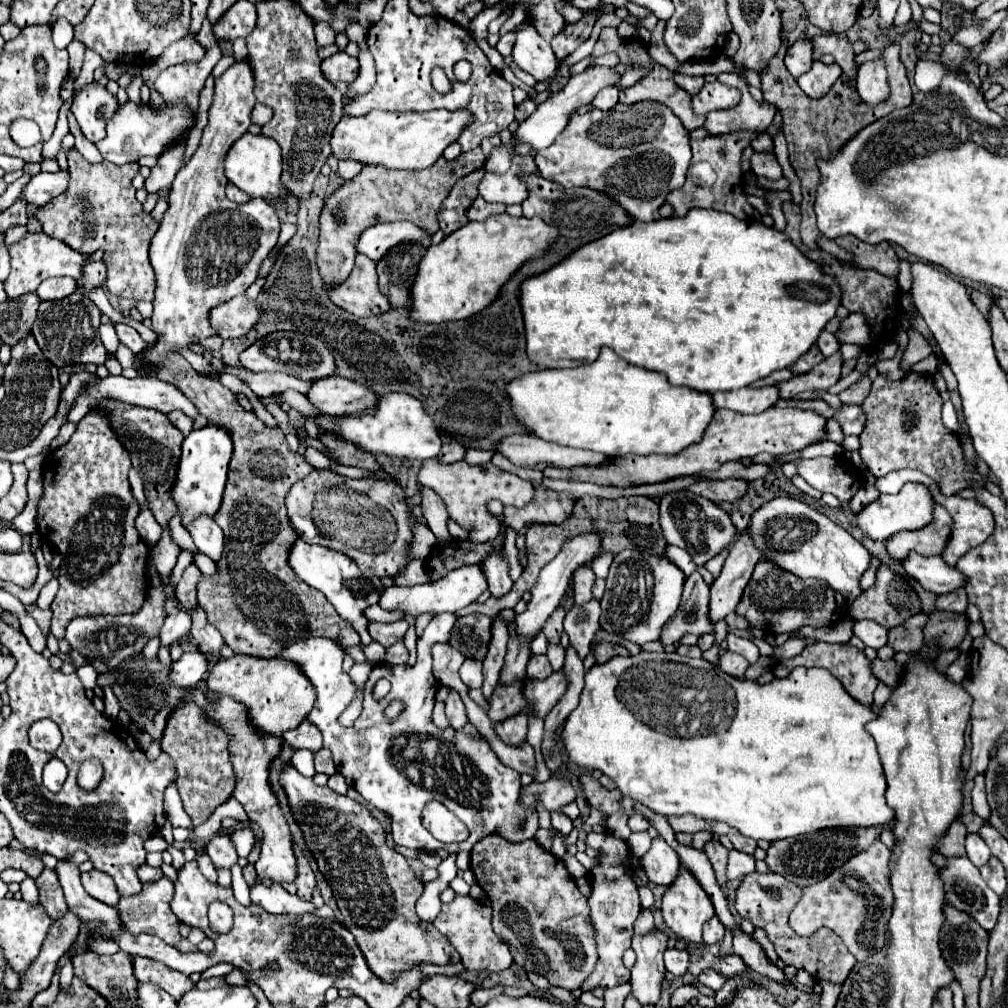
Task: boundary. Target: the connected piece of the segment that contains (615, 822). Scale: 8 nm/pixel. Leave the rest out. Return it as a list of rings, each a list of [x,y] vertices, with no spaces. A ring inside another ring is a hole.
[[[615,813],[608,817],[608,830],[615,836],[624,841],[627,841],[631,835],[631,830],[628,827],[628,816],[621,813]]]

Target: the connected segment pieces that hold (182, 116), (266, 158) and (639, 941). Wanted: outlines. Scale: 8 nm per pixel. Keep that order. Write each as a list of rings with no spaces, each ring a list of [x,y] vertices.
[[[134,101],[120,103],[116,113],[106,123],[106,137],[98,143],[100,153],[106,161],[114,165],[126,165],[134,163],[144,155],[160,157],[168,147],[184,141],[190,133],[190,129],[196,125],[196,113],[188,107],[186,101],[174,101],[170,105],[170,117],[166,113],[158,113],[152,107],[138,107]]]
[[[242,135],[232,149],[226,155],[226,177],[232,181],[238,189],[242,189],[248,197],[260,197],[260,199],[282,199],[288,195],[288,189],[282,185],[282,157],[280,157],[280,145],[272,141],[270,137]]]
[[[660,929],[632,937],[636,963],[632,967],[630,983],[632,983],[632,995],[642,1005],[656,1005],[660,999],[660,989],[666,971],[662,963],[666,943],[668,943],[668,935]]]

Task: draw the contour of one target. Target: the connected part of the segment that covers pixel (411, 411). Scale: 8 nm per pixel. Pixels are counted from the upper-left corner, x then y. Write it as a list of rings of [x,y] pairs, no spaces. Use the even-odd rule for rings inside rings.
[[[388,393],[380,395],[376,415],[356,415],[356,417],[338,417],[336,423],[340,425],[340,437],[346,441],[356,443],[364,451],[372,451],[374,455],[386,453],[390,457],[400,459],[430,459],[440,453],[440,431],[428,413],[422,409],[420,401],[408,397],[406,393]]]

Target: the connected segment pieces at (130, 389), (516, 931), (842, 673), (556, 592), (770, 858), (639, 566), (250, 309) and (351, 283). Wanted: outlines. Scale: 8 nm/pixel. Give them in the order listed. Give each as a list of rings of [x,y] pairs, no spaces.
[[[108,375],[106,379],[92,379],[92,381],[86,383],[84,391],[72,403],[72,409],[70,409],[68,419],[74,421],[74,423],[78,423],[92,407],[96,407],[104,399],[112,399],[112,401],[120,401],[120,403],[130,403],[130,405],[140,405],[140,407],[148,407],[148,409],[162,411],[162,413],[170,413],[174,409],[180,409],[188,417],[196,417],[198,415],[198,411],[194,409],[192,401],[188,401],[174,385],[168,385],[166,381],[160,381],[156,377],[142,377],[142,375],[138,375],[134,379],[126,379],[122,375],[118,375],[118,377]]]
[[[490,835],[474,845],[470,869],[474,871],[476,883],[484,889],[492,903],[492,929],[510,947],[514,963],[526,971],[544,975],[550,985],[564,987],[568,991],[578,989],[582,981],[592,973],[598,961],[598,953],[592,925],[588,923],[588,901],[578,891],[574,877],[568,873],[562,859],[544,851],[534,839],[512,845],[496,835]]]
[[[814,643],[814,645],[806,645],[804,647],[804,651],[798,655],[798,657],[792,657],[792,659],[782,659],[782,661],[776,661],[774,665],[772,665],[772,673],[774,673],[774,677],[776,679],[782,679],[782,677],[786,677],[794,667],[798,667],[798,665],[804,665],[804,667],[824,667],[824,669],[828,669],[842,685],[844,685],[844,689],[856,699],[856,701],[860,701],[860,703],[864,703],[864,705],[872,705],[872,693],[874,693],[874,689],[876,689],[876,685],[880,683],[878,679],[876,679],[876,675],[872,673],[872,663],[870,663],[870,659],[862,653],[862,651],[858,651],[856,647],[852,647],[852,645],[834,645],[834,643]]]
[[[588,533],[588,535],[578,535],[578,537],[572,537],[568,543],[564,543],[564,549],[560,549],[560,553],[542,567],[536,583],[532,585],[530,593],[532,593],[532,599],[528,603],[528,609],[524,613],[520,613],[516,617],[516,625],[520,629],[520,633],[524,633],[524,637],[534,637],[546,623],[546,619],[552,615],[552,611],[558,607],[560,599],[564,597],[568,585],[572,583],[572,575],[578,567],[582,565],[588,565],[592,563],[600,553],[600,537],[596,533]]]
[[[876,827],[876,829],[838,829],[838,831],[826,829],[826,831],[818,831],[810,839],[806,839],[806,835],[782,839],[782,841],[776,841],[770,845],[768,855],[766,855],[766,865],[772,873],[788,877],[788,881],[792,881],[794,885],[808,887],[808,885],[822,881],[834,869],[844,865],[850,857],[854,857],[856,853],[860,853],[862,849],[872,845],[872,841],[876,841],[880,837],[880,831],[882,831],[882,827]]]
[[[622,551],[614,555],[610,573],[606,577],[606,593],[602,597],[600,627],[636,645],[656,641],[662,625],[678,609],[684,579],[686,575],[680,571],[680,567],[666,557],[640,551]]]
[[[238,295],[212,311],[212,325],[222,339],[246,335],[260,319],[260,307],[254,299]]]
[[[358,253],[356,267],[344,285],[332,289],[330,301],[356,317],[372,317],[390,311],[390,301],[378,289],[376,263]]]

